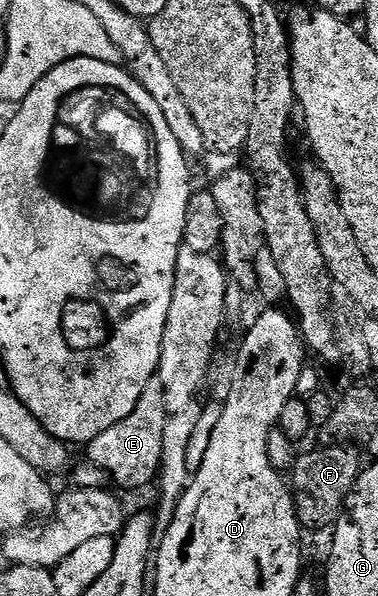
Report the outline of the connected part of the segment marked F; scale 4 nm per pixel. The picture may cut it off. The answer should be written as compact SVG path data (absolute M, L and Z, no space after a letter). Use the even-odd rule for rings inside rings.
M328 445L326 447L315 447L312 453L300 452L296 456L293 496L295 514L304 530L330 530L339 520L339 516L343 514L347 497L353 491L361 472L359 453L360 450L353 445Z

